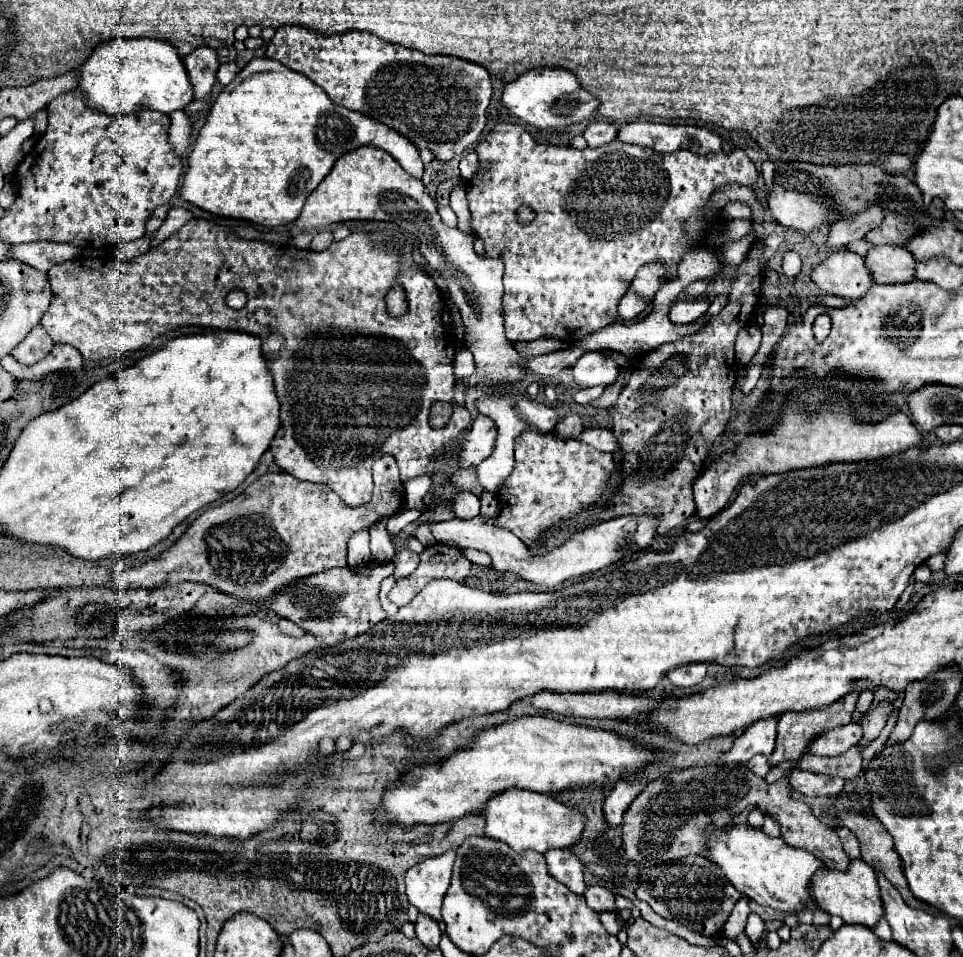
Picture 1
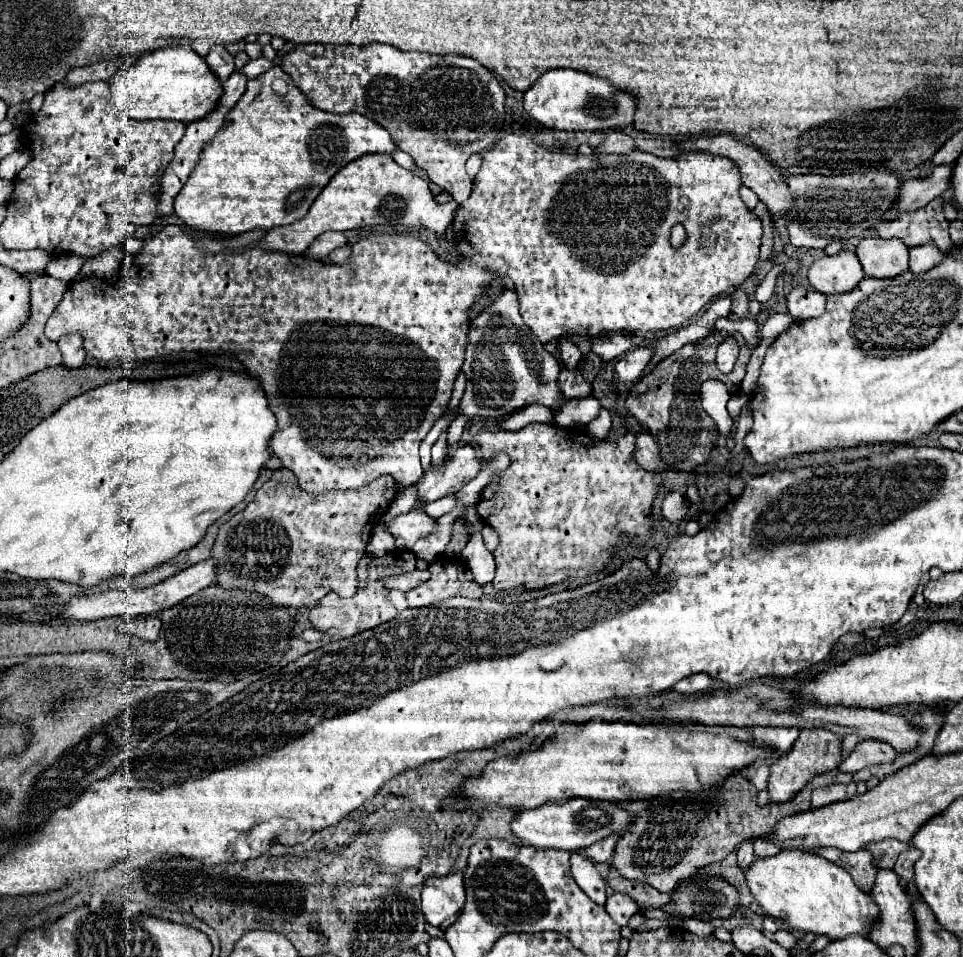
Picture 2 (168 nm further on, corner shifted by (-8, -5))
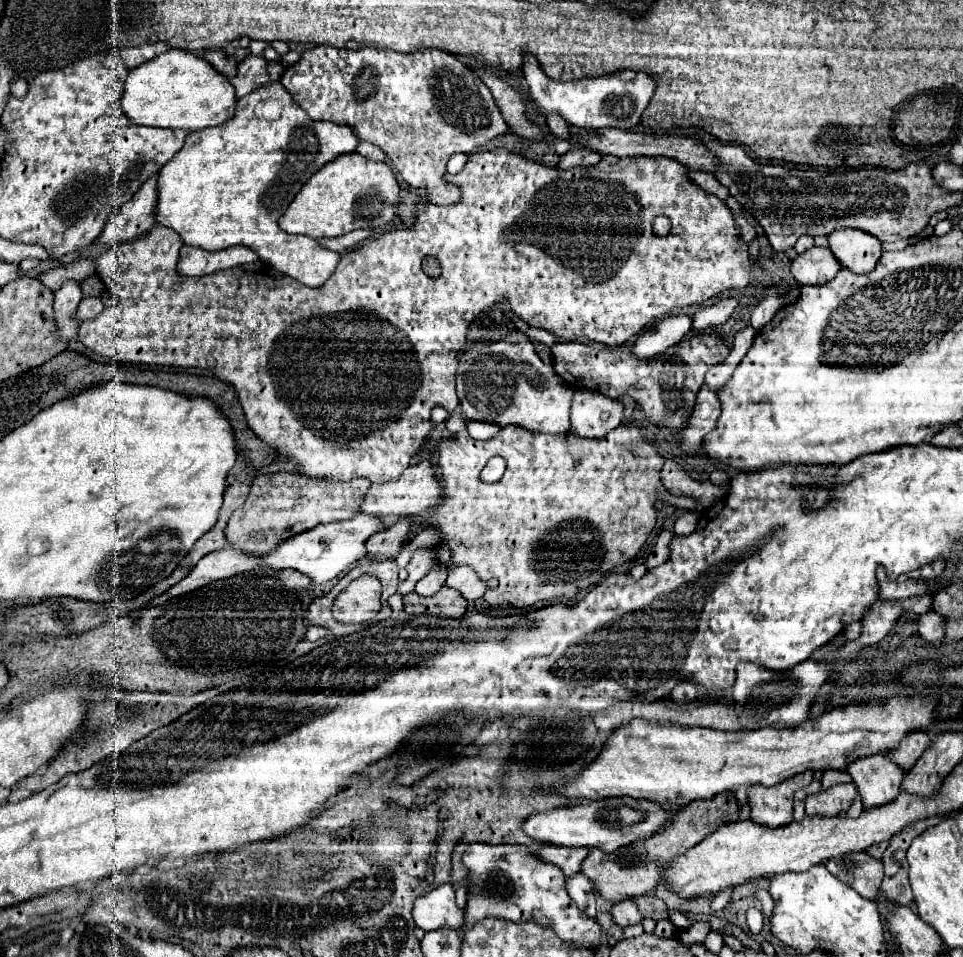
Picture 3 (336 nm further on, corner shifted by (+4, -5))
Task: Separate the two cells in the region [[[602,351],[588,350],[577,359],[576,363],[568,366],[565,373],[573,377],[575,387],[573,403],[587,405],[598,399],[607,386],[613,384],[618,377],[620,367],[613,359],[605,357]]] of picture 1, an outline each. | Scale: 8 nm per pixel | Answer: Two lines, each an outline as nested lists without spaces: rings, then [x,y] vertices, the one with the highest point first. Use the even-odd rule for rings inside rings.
[[[588,350],[577,359],[576,363],[568,366],[565,369],[565,373],[569,372],[569,375],[573,377],[573,383],[577,383],[575,387],[590,388],[594,386],[610,386],[618,377],[620,367],[613,359],[605,357],[602,351]]]
[[[594,386],[590,388],[580,388],[575,389],[573,396],[573,403],[575,405],[587,405],[592,403],[594,399],[598,399],[603,392],[605,392],[607,386]]]

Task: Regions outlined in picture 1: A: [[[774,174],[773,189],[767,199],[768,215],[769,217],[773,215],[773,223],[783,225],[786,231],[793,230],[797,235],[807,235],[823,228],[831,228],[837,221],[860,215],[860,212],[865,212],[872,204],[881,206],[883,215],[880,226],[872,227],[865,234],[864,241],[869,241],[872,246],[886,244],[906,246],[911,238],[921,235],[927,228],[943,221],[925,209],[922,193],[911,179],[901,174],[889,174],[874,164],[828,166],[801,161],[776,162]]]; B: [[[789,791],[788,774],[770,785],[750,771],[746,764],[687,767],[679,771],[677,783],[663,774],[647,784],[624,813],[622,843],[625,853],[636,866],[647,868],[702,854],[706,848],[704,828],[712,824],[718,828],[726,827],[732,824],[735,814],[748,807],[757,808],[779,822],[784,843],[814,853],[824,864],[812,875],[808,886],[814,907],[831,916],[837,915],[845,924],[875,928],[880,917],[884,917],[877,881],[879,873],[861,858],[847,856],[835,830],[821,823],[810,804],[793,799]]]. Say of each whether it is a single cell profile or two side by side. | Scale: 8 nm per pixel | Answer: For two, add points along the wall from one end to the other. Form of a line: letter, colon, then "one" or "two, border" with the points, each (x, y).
A: one
B: two, border (850, 858), (845, 869), (824, 866)

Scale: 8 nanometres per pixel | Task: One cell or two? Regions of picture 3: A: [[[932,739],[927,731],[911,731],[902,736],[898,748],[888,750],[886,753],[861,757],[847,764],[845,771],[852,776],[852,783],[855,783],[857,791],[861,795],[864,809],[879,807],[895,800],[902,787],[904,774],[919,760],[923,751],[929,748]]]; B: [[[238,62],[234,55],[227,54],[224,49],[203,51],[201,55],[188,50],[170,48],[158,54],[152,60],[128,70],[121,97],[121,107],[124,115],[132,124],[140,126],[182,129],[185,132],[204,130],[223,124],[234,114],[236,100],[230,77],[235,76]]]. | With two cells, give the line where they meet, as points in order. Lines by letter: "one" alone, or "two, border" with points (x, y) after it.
A: two, border (883, 754), (894, 761), (905, 772)
B: two, border (200, 56), (215, 68), (229, 78)

